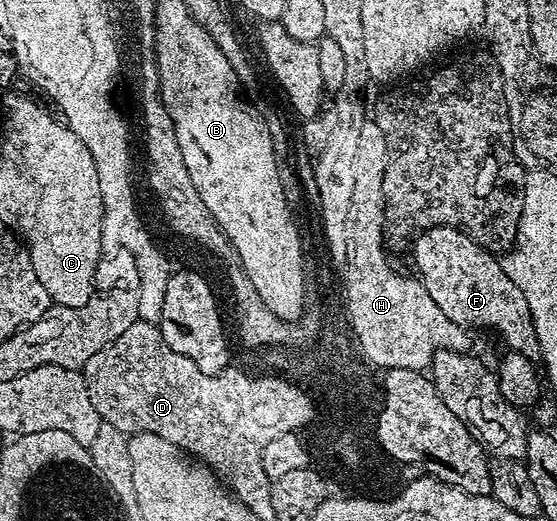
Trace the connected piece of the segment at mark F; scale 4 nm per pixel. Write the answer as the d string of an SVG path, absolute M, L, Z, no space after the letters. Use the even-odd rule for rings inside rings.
M432 226L415 242L412 250L416 257L415 273L428 290L430 300L450 320L465 328L481 326L484 330L493 330L508 345L509 351L529 356L537 353L536 320L526 292L505 272L503 261L493 251L485 250L470 236L449 226Z

